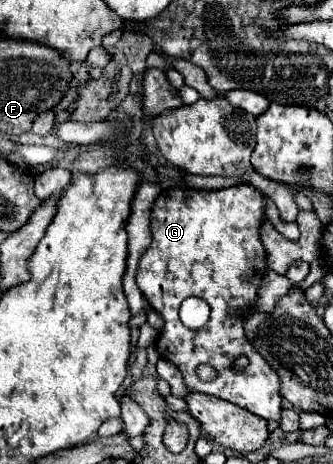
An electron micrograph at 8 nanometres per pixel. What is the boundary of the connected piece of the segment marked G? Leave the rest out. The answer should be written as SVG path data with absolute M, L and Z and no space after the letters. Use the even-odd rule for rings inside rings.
M234 185L228 189L218 189L218 191L194 191L194 189L178 189L170 187L164 195L158 195L152 207L152 243L150 249L144 251L140 257L138 269L136 269L136 283L146 301L154 311L158 311L164 319L166 325L158 337L158 353L172 361L188 387L188 391L198 391L206 395L214 395L218 399L230 401L262 419L274 419L280 421L280 411L282 411L282 397L280 397L280 379L278 375L270 369L270 365L254 351L250 341L244 335L244 315L248 307L254 303L262 275L266 271L266 253L260 243L260 223L264 221L264 195L258 191L254 185ZM188 297L200 297L210 305L210 319L208 319L208 331L196 331L188 329L180 317L178 309L180 303ZM246 355L250 359L248 367L244 371L234 369L234 361L238 357ZM200 363L208 363L216 369L216 379L214 381L202 381L196 375L196 367Z

